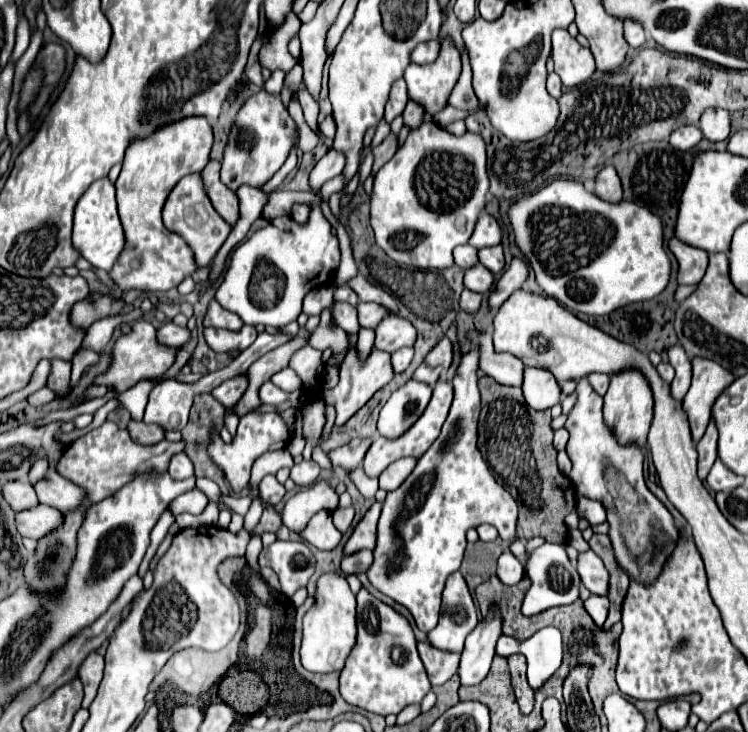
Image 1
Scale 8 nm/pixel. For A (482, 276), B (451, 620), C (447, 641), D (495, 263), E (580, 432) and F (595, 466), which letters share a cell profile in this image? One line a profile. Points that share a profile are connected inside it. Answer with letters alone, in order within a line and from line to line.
A
B C
D
E F

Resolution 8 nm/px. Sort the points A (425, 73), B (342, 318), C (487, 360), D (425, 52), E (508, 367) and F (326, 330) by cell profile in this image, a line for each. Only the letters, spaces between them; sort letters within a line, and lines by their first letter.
A
B
C E
D
F

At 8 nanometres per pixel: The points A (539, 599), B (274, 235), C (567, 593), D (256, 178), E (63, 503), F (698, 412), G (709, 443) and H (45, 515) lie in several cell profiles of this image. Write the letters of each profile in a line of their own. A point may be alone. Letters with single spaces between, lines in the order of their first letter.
A C
B
D
E
F
G
H

